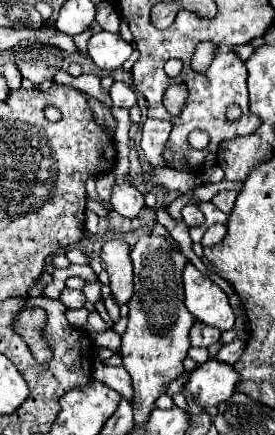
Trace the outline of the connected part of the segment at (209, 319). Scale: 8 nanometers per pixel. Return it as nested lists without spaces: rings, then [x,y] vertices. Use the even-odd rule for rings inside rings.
[[[192,263],[184,269],[184,295],[188,311],[206,325],[228,331],[234,327],[234,311],[228,303],[228,295]]]

